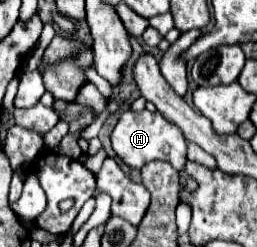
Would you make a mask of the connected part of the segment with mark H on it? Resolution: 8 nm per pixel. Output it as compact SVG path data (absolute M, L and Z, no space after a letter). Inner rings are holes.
M148 109L136 113L136 111L124 111L110 135L112 139L112 147L116 151L116 155L130 167L144 167L146 163L150 161L156 161L156 159L162 159L162 161L168 161L174 169L182 169L184 163L186 163L186 139L184 135L180 133L180 129L176 129L176 125L172 125L162 113L154 111L150 113Z

